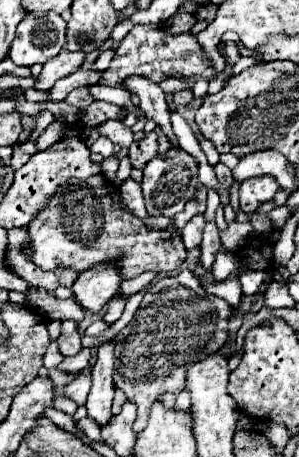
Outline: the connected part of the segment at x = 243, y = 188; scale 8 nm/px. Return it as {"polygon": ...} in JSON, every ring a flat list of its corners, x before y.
{"polygon":[[258,176,244,180,240,184,240,208,244,212,254,212,262,202,274,198,278,190,278,182,274,176]]}

